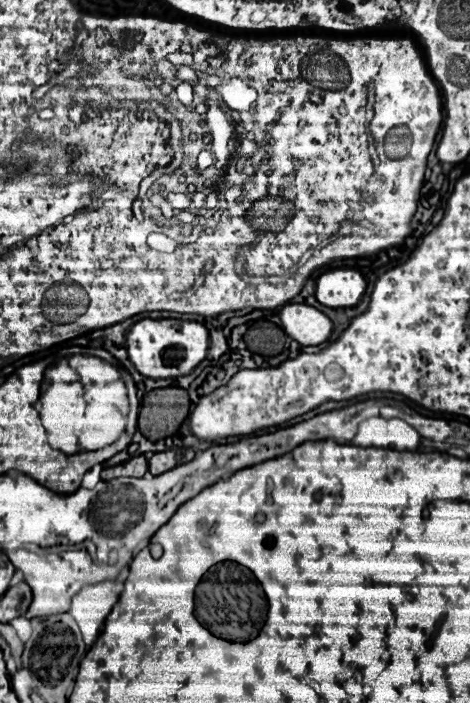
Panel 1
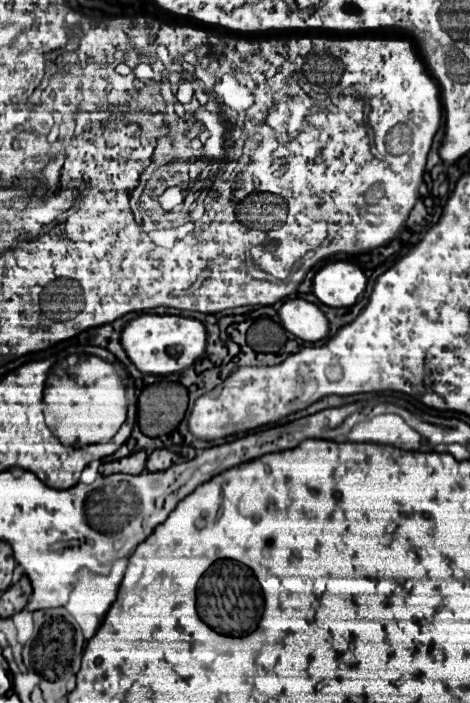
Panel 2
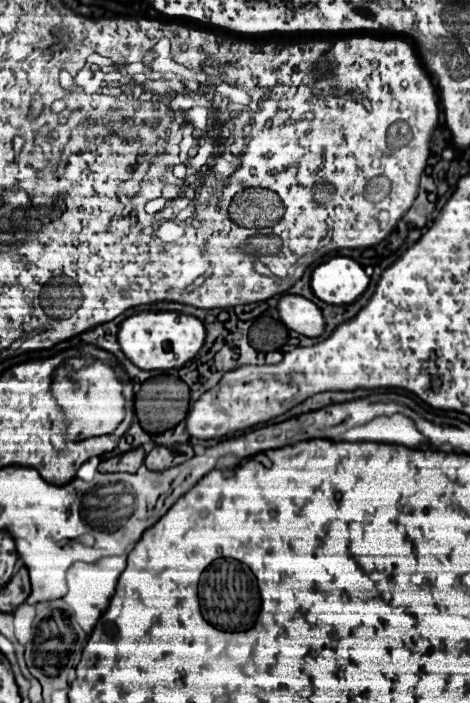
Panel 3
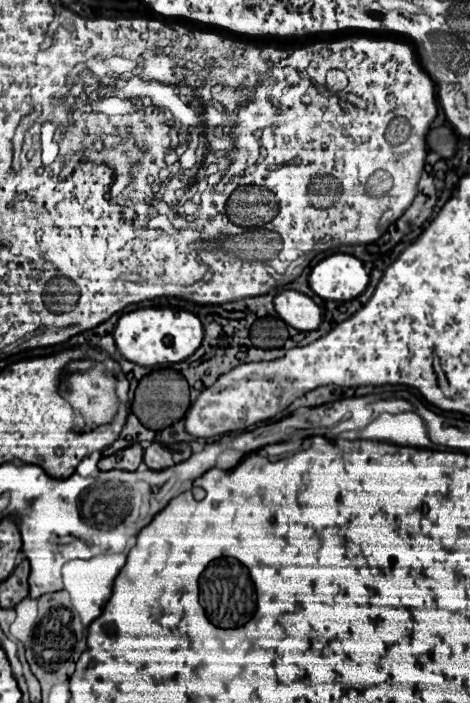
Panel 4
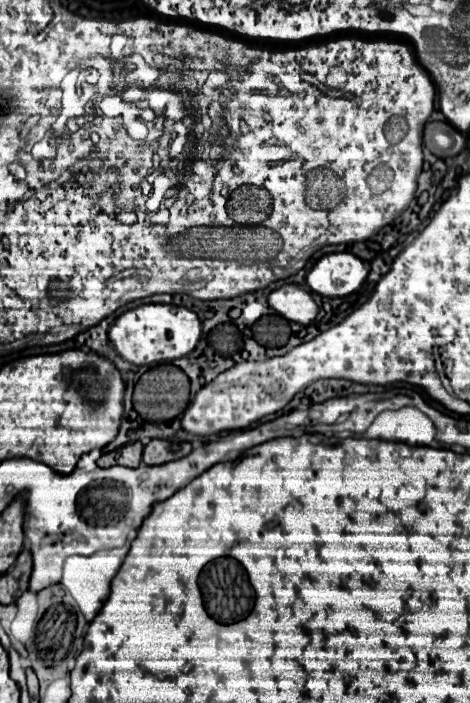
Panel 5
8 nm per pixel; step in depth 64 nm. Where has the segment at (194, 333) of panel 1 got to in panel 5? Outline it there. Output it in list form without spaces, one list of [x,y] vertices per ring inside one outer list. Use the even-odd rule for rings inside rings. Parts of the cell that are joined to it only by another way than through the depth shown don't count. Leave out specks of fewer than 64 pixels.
[[[144,304],[120,314],[108,330],[110,344],[130,364],[144,366],[152,362],[174,360],[190,354],[202,336],[202,324],[198,316],[182,306],[174,304]]]

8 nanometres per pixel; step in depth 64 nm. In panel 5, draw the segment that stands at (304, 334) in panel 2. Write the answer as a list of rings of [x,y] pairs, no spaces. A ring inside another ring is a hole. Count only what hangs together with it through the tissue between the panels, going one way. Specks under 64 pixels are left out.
[[[284,284],[268,294],[268,304],[286,320],[298,324],[312,324],[318,306],[314,304],[310,292],[300,284]]]

